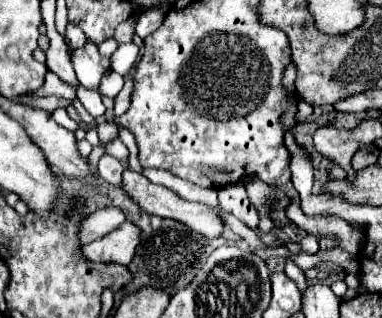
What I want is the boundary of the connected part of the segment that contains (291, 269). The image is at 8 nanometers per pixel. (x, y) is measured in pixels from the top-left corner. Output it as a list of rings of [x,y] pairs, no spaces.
[[[286,257],[284,271],[286,271],[286,275],[288,275],[292,281],[296,281],[296,285],[300,287],[300,291],[304,293],[304,291],[306,291],[306,287],[308,287],[308,281],[306,281],[306,277],[304,277],[304,271],[302,271],[302,269],[298,269],[298,265],[296,265],[290,257]]]

